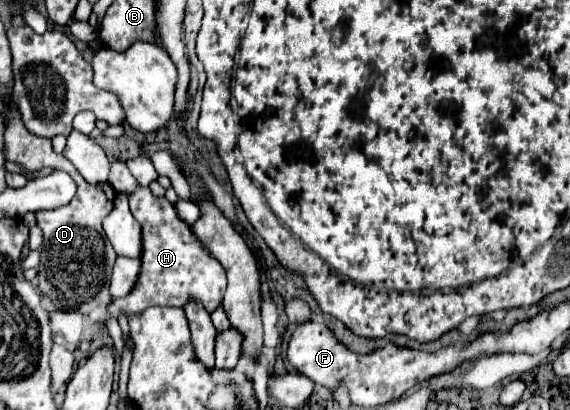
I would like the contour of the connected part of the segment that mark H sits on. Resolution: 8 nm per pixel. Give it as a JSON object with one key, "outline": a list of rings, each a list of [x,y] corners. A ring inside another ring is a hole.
{"outline":[[[115,159],[111,163],[109,184],[116,192],[129,193],[131,213],[143,229],[143,265],[139,279],[127,297],[109,305],[109,315],[117,317],[121,311],[127,315],[141,313],[151,305],[183,307],[189,299],[199,299],[211,313],[223,301],[227,287],[227,277],[221,263],[217,263],[217,259],[211,257],[205,247],[201,247],[197,237],[191,233],[191,227],[181,221],[181,217],[175,213],[175,207],[165,197],[153,195],[149,187],[139,185],[139,181],[131,177],[125,159]]]}

